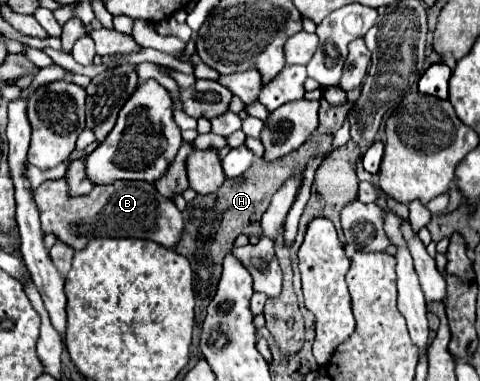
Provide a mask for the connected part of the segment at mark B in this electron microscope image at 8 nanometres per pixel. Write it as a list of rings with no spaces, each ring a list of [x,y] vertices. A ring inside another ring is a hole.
[[[66,179],[46,181],[34,191],[34,199],[40,209],[40,221],[44,233],[54,233],[60,241],[80,251],[88,239],[94,237],[132,237],[156,241],[162,247],[174,247],[184,231],[182,213],[176,205],[162,197],[154,185],[146,181],[116,181],[112,185],[96,185],[92,193],[80,197],[68,197]]]

